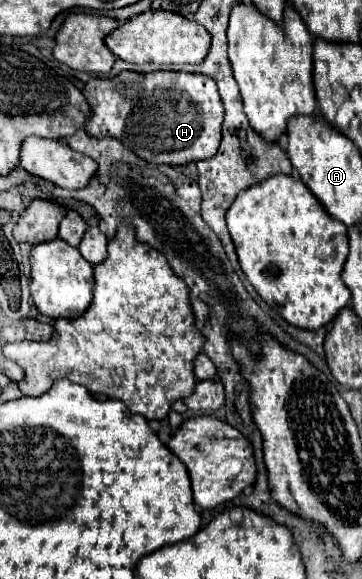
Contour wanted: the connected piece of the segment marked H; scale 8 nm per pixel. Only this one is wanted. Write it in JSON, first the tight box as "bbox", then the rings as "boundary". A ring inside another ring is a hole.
{"bbox":[82,70,224,166],"boundary":[[[126,70],[114,78],[104,78],[104,80],[92,78],[82,92],[92,110],[86,122],[86,132],[98,138],[114,136],[120,142],[124,142],[124,146],[128,146],[128,150],[132,150],[138,158],[150,164],[170,164],[170,166],[190,164],[190,162],[212,158],[220,148],[224,104],[220,102],[216,82],[204,74],[172,72],[172,70],[140,74],[140,72]]]}

